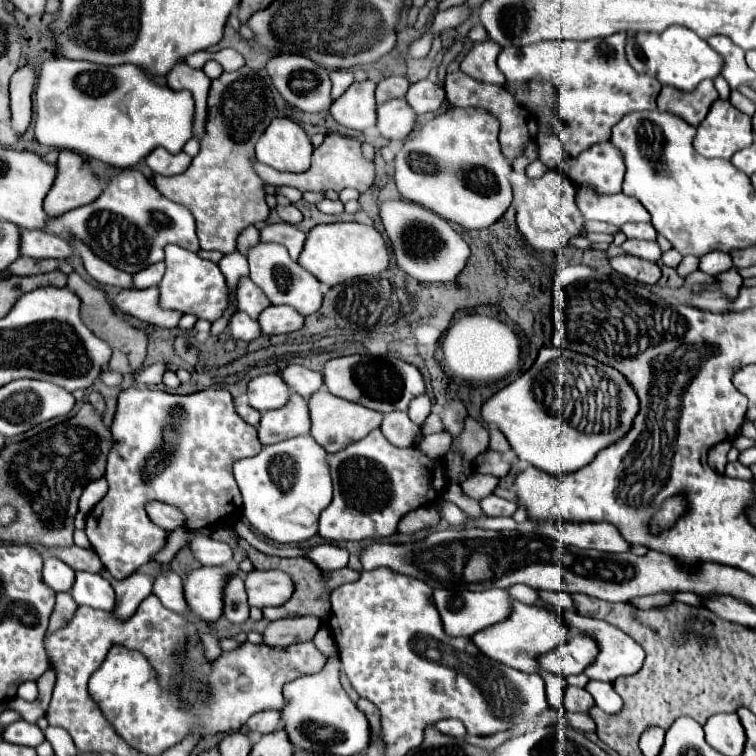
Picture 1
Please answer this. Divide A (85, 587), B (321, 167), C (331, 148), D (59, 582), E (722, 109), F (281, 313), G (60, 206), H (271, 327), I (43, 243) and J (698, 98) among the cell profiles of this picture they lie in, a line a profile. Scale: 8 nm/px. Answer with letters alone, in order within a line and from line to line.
A
B C
D
E
F H
G
I
J

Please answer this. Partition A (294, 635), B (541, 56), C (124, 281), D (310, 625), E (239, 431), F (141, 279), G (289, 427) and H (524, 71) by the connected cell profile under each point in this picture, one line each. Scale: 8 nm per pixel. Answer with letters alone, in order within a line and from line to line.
A D
B H
C
E
F
G

